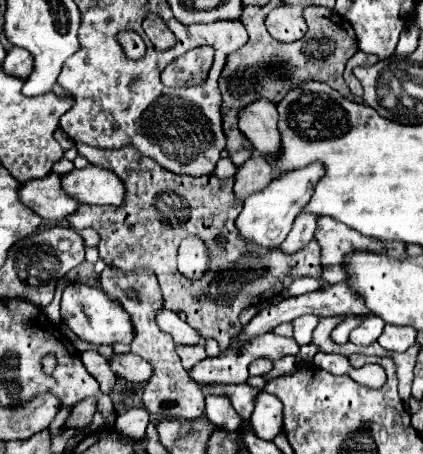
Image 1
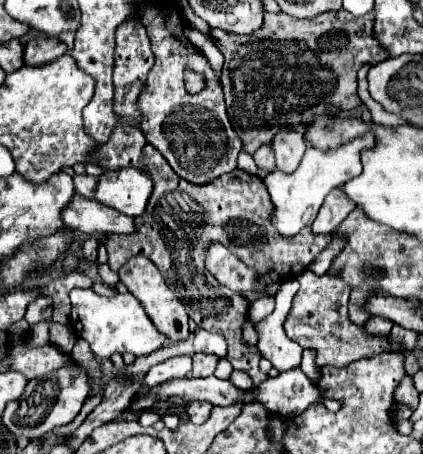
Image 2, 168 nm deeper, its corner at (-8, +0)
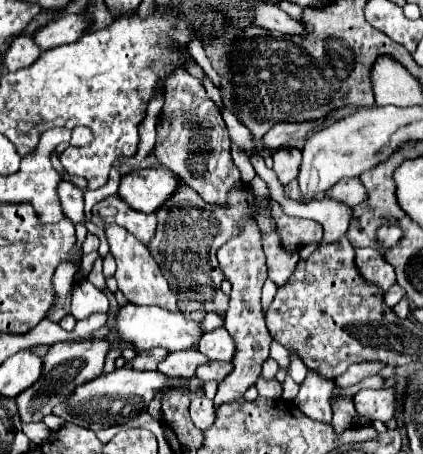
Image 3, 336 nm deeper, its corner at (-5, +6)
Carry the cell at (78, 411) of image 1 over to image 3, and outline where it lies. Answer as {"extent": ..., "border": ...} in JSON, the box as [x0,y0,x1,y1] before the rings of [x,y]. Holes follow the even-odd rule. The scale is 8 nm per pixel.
{"extent":[201,312,223,332],"border":[[[217,312],[207,313],[207,316],[201,322],[201,327],[204,332],[211,332],[211,330],[221,328],[221,326],[223,326],[223,318]]]}

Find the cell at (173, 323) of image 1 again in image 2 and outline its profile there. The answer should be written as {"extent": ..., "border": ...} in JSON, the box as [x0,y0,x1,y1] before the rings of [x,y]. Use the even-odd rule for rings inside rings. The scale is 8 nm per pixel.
{"extent":[192,328,226,356],"border":[[[196,328],[192,332],[192,346],[194,346],[194,352],[226,356],[226,340],[224,340],[224,336],[210,334],[210,332],[202,330],[202,328]]]}

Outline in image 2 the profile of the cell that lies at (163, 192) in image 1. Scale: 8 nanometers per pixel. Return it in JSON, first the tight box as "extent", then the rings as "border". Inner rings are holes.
{"extent":[90,16,332,384],"border":[[[132,16],[124,24],[116,28],[116,66],[114,66],[114,86],[116,86],[116,100],[114,108],[116,114],[122,116],[120,124],[116,126],[116,132],[108,140],[108,144],[98,146],[90,156],[100,168],[138,168],[144,170],[152,182],[154,190],[148,200],[148,206],[144,214],[134,218],[136,232],[132,234],[104,234],[106,236],[106,250],[108,250],[108,266],[110,270],[118,272],[120,266],[132,258],[132,256],[146,256],[152,260],[158,270],[164,274],[168,286],[178,292],[182,298],[182,304],[186,306],[188,316],[208,332],[222,334],[228,342],[226,358],[236,370],[246,370],[254,384],[260,384],[268,376],[258,370],[260,354],[254,346],[246,344],[242,340],[242,326],[246,322],[248,306],[250,302],[242,298],[238,292],[230,292],[222,286],[210,286],[204,278],[204,244],[208,240],[218,240],[226,248],[230,248],[248,268],[258,272],[260,284],[270,286],[286,280],[294,280],[300,272],[304,272],[314,258],[330,244],[332,236],[316,236],[310,228],[304,228],[304,232],[296,234],[292,240],[284,240],[282,236],[276,236],[276,230],[272,228],[272,222],[268,220],[268,214],[272,212],[272,202],[268,200],[268,192],[264,186],[264,180],[260,176],[248,174],[244,170],[234,170],[228,174],[222,174],[214,178],[208,184],[190,184],[188,180],[182,180],[172,172],[172,168],[166,164],[164,156],[152,148],[144,140],[144,134],[136,128],[138,112],[136,112],[136,94],[140,94],[140,88],[144,86],[146,74],[154,64],[154,56],[150,50],[150,40],[144,32],[144,26]]]}

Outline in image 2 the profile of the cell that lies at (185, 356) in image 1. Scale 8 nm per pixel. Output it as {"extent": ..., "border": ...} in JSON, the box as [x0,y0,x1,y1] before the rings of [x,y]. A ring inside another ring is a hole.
{"extent":[192,354,218,378],"border":[[[192,354],[192,376],[194,378],[202,378],[202,376],[212,376],[214,368],[216,368],[216,362],[218,362],[218,356],[212,356],[212,354]]]}

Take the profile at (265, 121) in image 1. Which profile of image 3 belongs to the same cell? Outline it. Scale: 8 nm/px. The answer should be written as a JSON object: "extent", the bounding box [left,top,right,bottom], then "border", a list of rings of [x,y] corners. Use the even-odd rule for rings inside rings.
{"extent":[273,148,301,186],"border":[[[281,148],[273,152],[273,170],[283,186],[297,178],[301,166],[301,152],[297,148]]]}

